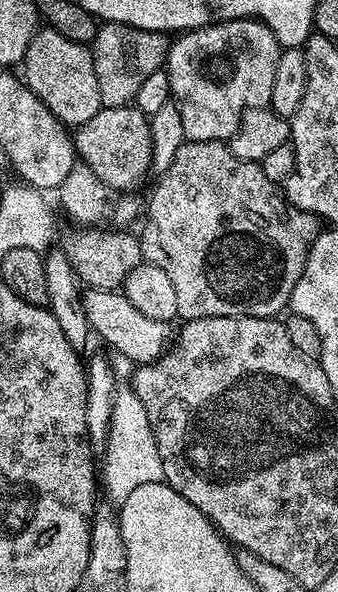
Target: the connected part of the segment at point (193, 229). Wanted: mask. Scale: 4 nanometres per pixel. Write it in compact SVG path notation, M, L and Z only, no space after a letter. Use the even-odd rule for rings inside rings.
M214 139L213 141L184 141L181 149L177 149L177 157L173 157L169 169L165 169L155 183L151 191L151 200L145 203L145 219L147 224L143 231L138 232L139 244L143 250L146 262L157 265L169 276L173 285L173 294L177 297L177 316L180 320L200 319L201 317L233 317L234 315L248 315L249 317L261 317L270 319L278 316L279 310L286 308L291 301L293 285L297 285L297 277L305 269L305 261L313 241L321 230L321 221L313 213L305 213L287 202L286 194L281 190L280 184L269 181L265 177L262 166L259 163L241 161L241 157L233 157L230 146L226 142Z

